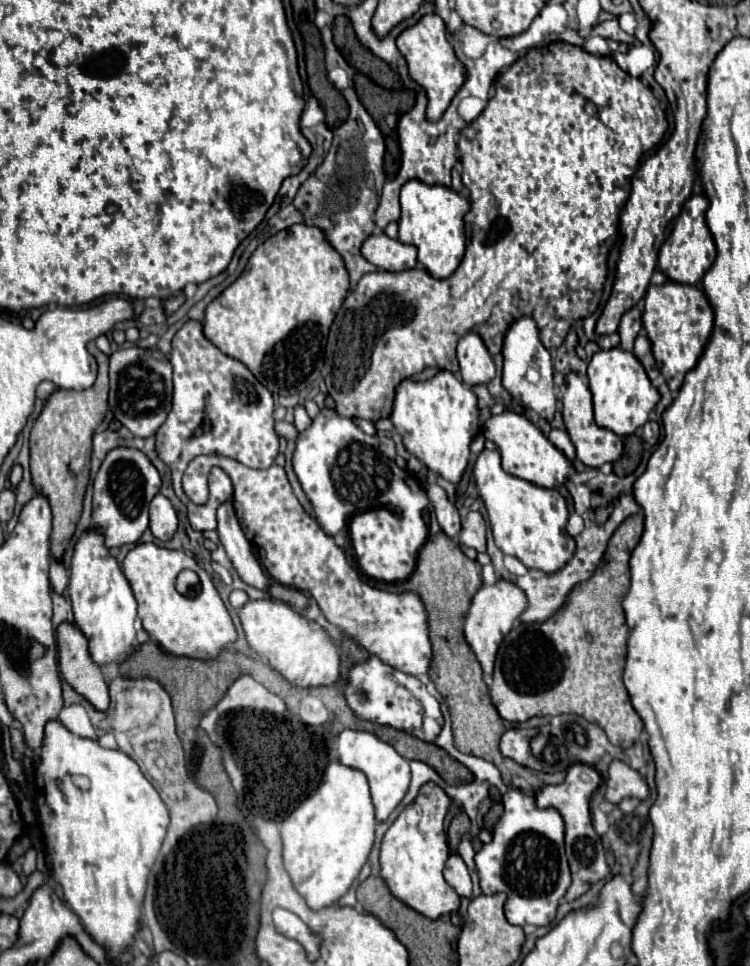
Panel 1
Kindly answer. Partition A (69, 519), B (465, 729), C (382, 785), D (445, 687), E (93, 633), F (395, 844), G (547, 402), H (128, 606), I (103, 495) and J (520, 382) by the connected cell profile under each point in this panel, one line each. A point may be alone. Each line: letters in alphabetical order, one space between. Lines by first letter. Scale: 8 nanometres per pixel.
A
B D
C
E H
F
G J
I

